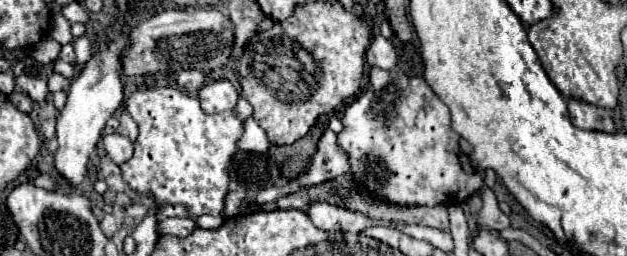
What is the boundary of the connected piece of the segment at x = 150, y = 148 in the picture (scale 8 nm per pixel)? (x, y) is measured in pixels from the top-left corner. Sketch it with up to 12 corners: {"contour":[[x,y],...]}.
{"contour":[[135,91],[131,189],[219,215],[243,123]]}

